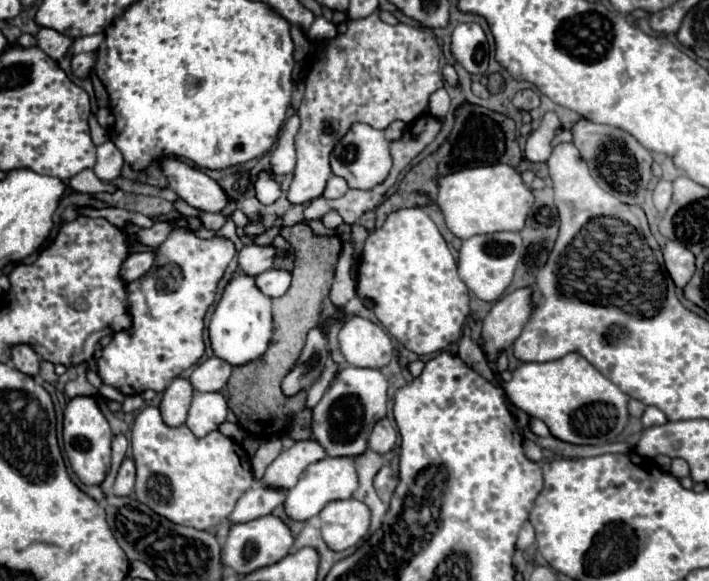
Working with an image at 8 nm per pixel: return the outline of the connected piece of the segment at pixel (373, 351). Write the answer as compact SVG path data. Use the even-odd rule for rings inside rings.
M360 316L342 322L338 342L346 362L352 366L382 368L394 354L388 334L378 324Z

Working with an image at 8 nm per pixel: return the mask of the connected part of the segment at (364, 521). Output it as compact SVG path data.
M354 498L336 500L320 512L320 526L326 546L340 552L364 538L370 526L370 510Z

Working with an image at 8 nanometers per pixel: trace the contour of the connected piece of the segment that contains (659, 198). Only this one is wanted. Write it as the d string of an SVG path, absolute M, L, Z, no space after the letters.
M660 180L652 192L652 198L654 198L654 206L658 212L666 212L666 206L670 204L670 198L672 198L672 182L666 182L666 180Z

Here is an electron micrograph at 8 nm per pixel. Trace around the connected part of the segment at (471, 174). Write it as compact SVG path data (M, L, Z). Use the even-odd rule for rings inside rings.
M494 164L494 166L466 168L466 170L458 170L454 174L442 176L438 180L436 204L442 210L450 232L460 240L466 240L476 234L522 230L528 218L528 210L534 204L534 196L512 166Z

